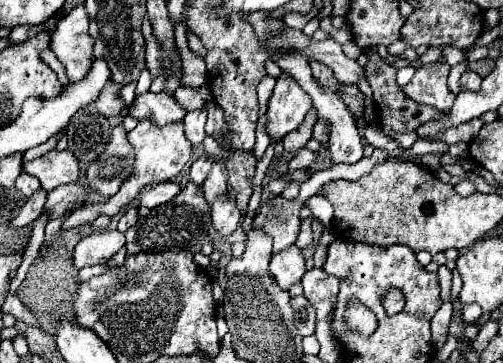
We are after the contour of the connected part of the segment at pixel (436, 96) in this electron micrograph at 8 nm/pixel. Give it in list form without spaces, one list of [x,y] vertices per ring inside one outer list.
[[[432,63],[416,69],[412,81],[402,87],[404,95],[408,99],[414,99],[416,103],[430,105],[438,111],[450,111],[454,105],[456,95],[450,93],[446,85],[446,77],[450,73],[450,67],[446,63]]]

